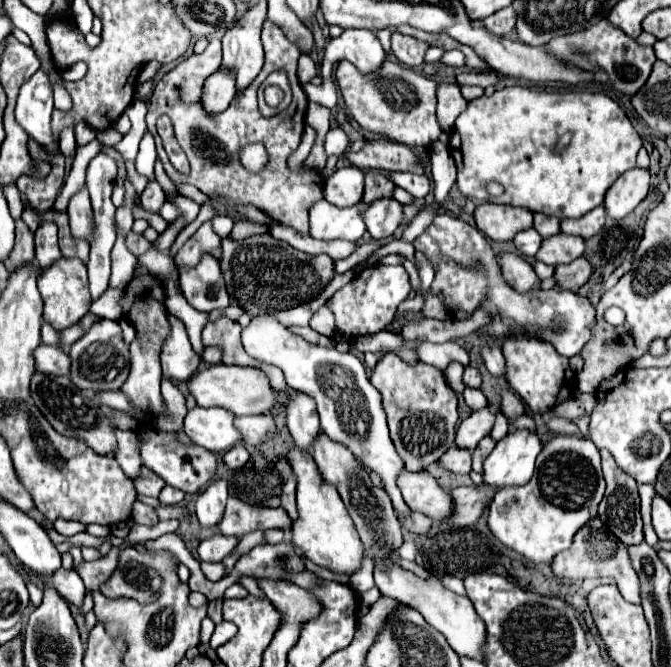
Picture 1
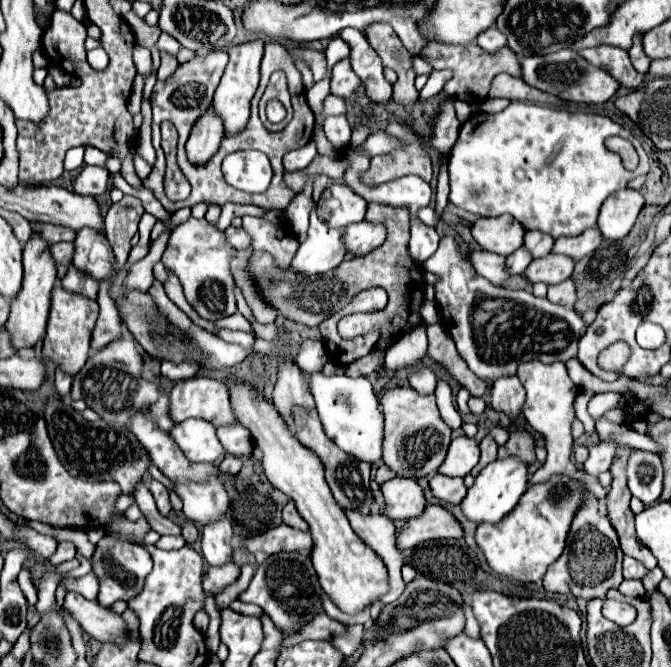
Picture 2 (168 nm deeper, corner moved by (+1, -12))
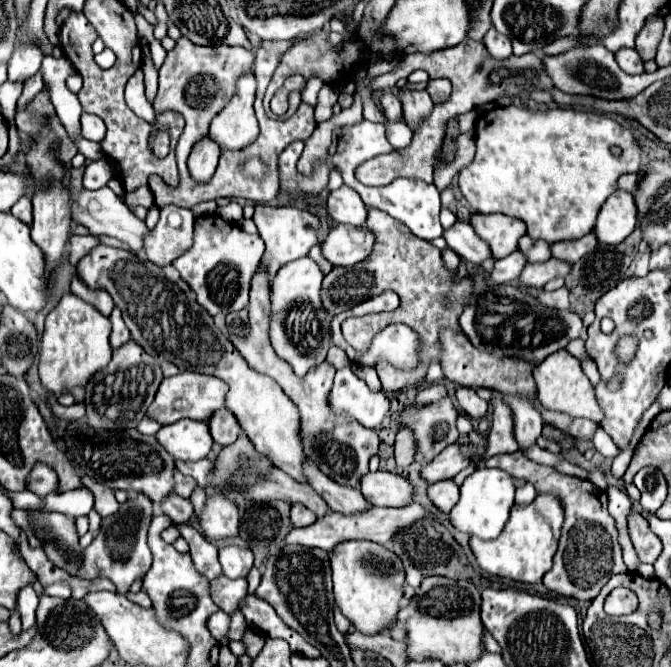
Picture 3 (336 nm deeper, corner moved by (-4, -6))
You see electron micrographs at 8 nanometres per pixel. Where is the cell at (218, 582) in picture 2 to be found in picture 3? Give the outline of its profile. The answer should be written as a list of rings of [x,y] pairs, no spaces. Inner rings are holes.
[[[220,574],[218,578],[210,580],[210,594],[214,602],[220,606],[220,610],[224,610],[226,614],[238,610],[238,602],[246,596],[246,588],[248,588],[246,578],[230,580],[224,574]]]

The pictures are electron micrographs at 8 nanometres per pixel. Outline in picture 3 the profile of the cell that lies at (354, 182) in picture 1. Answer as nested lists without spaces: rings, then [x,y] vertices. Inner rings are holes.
[[[340,186],[338,190],[332,190],[328,196],[328,214],[332,216],[332,220],[342,224],[364,226],[368,208],[350,186]]]

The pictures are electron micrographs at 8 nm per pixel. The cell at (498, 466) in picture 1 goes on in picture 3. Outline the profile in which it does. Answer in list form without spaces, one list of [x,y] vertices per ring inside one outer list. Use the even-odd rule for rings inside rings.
[[[486,466],[476,468],[476,472],[470,474],[460,486],[460,500],[450,512],[450,522],[454,524],[454,528],[470,536],[476,534],[484,540],[492,540],[502,532],[502,528],[510,518],[510,510],[514,506],[514,492],[516,492],[516,480],[504,470]]]

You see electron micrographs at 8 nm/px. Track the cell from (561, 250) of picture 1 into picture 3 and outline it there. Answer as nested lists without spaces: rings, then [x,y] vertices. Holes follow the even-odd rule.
[[[550,258],[546,262],[532,262],[528,264],[524,270],[522,270],[522,276],[520,276],[520,284],[524,288],[542,288],[548,280],[552,278],[566,278],[566,274],[570,272],[570,262],[562,262],[562,260],[556,260],[556,258]]]

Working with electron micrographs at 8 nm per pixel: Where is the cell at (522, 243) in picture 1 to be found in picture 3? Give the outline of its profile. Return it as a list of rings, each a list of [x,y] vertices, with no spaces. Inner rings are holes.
[[[516,250],[516,252],[508,254],[506,258],[496,260],[496,266],[494,266],[494,270],[492,270],[490,276],[492,276],[492,280],[496,284],[516,282],[520,278],[524,266],[526,266],[526,256],[520,250]]]

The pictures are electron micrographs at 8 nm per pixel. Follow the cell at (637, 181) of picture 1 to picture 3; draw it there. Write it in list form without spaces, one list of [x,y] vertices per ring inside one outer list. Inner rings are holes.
[[[616,190],[608,202],[604,202],[594,234],[602,244],[618,244],[632,234],[636,226],[636,202],[626,190]]]

